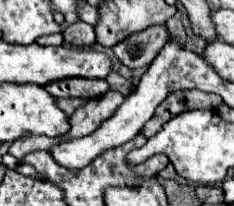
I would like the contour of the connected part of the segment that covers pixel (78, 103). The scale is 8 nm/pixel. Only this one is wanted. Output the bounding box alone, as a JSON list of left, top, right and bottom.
[55,97,89,115]

